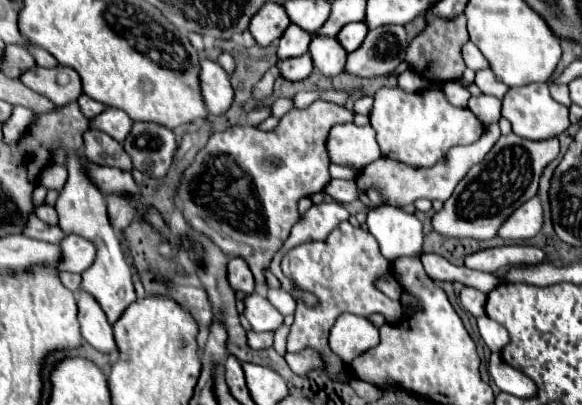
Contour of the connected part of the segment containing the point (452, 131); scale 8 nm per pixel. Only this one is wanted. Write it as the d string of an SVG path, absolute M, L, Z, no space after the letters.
M380 87L374 95L374 107L370 111L370 125L376 131L378 145L384 157L408 163L412 167L434 167L446 159L446 153L454 145L468 145L480 139L484 125L466 107L454 107L448 103L442 91L422 89L408 93L396 87Z

